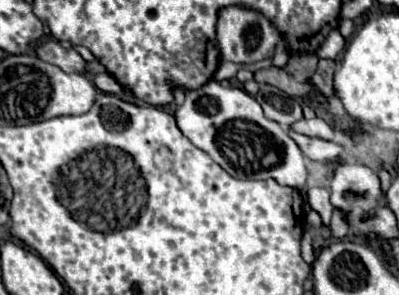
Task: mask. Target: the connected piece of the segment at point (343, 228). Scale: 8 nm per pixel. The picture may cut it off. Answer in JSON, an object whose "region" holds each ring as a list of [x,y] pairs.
{"region":[[[335,209],[333,211],[333,219],[329,223],[329,229],[331,229],[333,237],[337,237],[337,239],[343,239],[349,233],[349,223],[347,223],[345,213],[341,209]]]}

